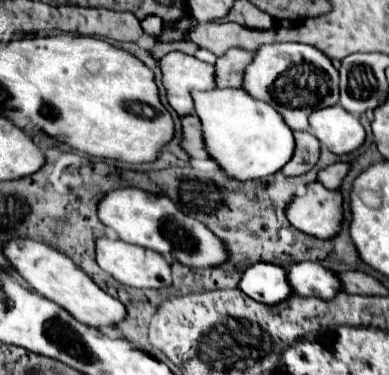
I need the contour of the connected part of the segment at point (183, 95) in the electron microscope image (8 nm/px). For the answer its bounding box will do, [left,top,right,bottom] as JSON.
[159,52,211,114]

